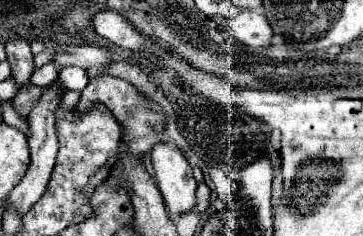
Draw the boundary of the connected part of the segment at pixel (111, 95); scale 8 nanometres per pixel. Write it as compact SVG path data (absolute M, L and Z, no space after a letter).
M97 76L97 78L91 78L89 84L85 86L85 90L81 92L81 100L77 104L79 110L89 110L93 104L105 104L113 116L119 120L119 124L123 126L123 134L125 134L125 140L129 144L129 150L135 152L137 156L145 158L151 148L161 142L161 138L157 136L155 130L163 130L163 120L165 120L165 114L163 110L155 104L155 102L149 102L147 98L143 98L129 82L121 80L121 78L113 78L113 76Z

